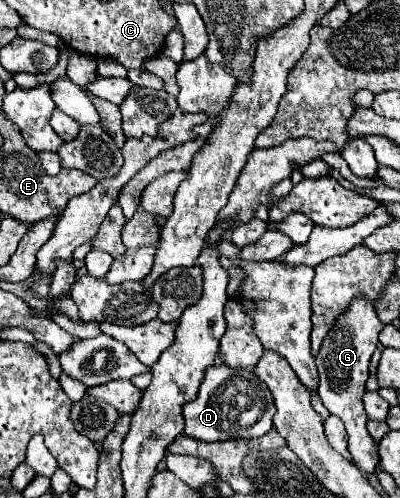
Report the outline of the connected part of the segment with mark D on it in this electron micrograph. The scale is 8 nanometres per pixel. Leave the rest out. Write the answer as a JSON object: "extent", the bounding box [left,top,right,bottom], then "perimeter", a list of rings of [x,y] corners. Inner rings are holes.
{"extent":[183,367,275,441],"perimeter":[[[207,367],[205,377],[199,385],[199,393],[193,401],[183,405],[183,417],[185,417],[185,435],[199,439],[199,441],[229,441],[229,439],[253,439],[265,435],[273,427],[273,415],[275,405],[273,397],[267,389],[267,385],[249,369],[249,371],[233,371],[229,367]],[[255,399],[255,423],[249,427],[239,425],[241,413],[249,411],[253,407]]]}

